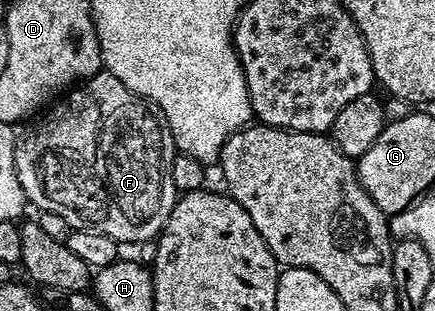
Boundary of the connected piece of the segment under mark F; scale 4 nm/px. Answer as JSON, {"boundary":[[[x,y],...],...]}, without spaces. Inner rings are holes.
{"boundary":[[[101,72],[69,89],[40,120],[22,138],[16,152],[16,175],[29,203],[41,202],[41,207],[55,208],[69,223],[105,230],[120,244],[144,242],[161,233],[161,223],[152,221],[160,210],[164,182],[166,186],[166,164],[164,168],[164,158],[160,155],[165,135],[161,119],[145,99],[126,88],[118,76]]]}

